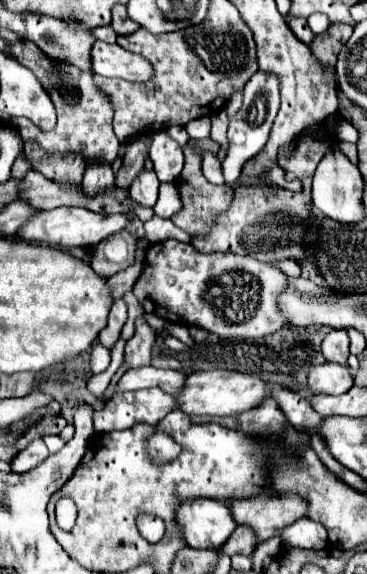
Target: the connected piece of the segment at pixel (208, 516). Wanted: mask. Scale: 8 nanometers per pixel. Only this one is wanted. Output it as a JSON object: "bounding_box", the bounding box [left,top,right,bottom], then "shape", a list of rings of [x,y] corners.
{"bounding_box":[178,499,238,549],"shape":[[[188,499],[180,505],[178,523],[194,549],[220,549],[238,527],[228,503],[216,499]]]}

